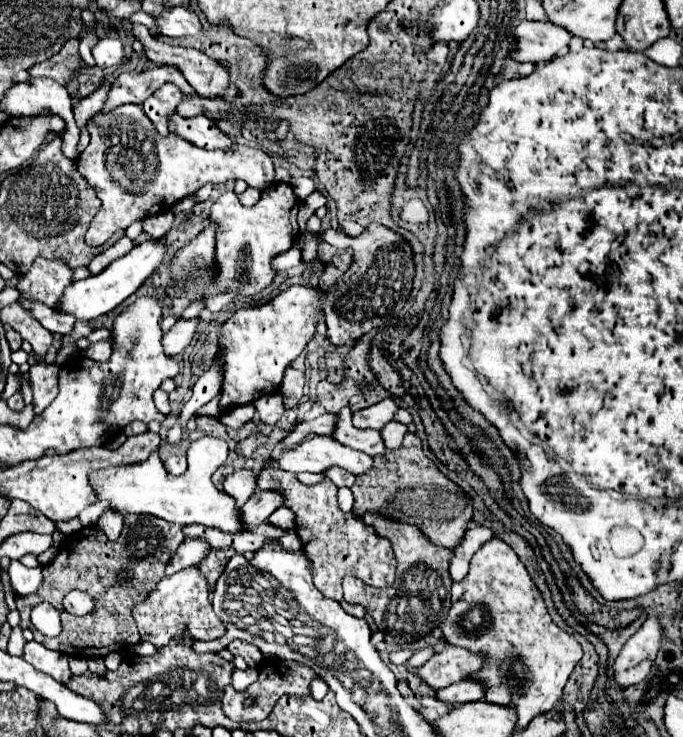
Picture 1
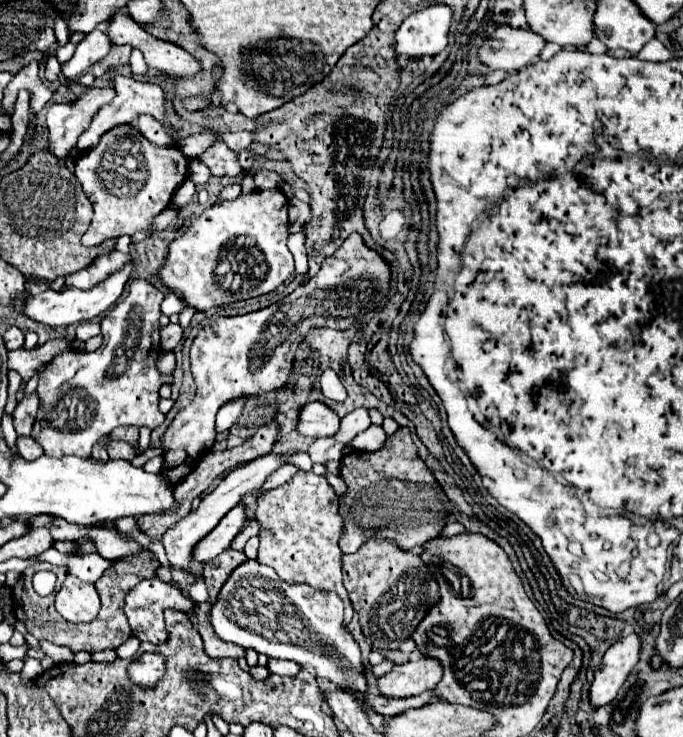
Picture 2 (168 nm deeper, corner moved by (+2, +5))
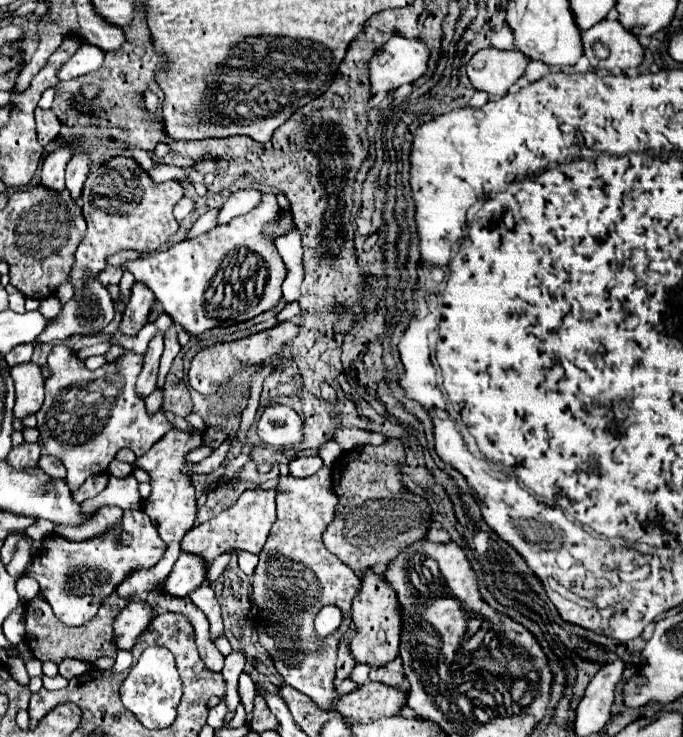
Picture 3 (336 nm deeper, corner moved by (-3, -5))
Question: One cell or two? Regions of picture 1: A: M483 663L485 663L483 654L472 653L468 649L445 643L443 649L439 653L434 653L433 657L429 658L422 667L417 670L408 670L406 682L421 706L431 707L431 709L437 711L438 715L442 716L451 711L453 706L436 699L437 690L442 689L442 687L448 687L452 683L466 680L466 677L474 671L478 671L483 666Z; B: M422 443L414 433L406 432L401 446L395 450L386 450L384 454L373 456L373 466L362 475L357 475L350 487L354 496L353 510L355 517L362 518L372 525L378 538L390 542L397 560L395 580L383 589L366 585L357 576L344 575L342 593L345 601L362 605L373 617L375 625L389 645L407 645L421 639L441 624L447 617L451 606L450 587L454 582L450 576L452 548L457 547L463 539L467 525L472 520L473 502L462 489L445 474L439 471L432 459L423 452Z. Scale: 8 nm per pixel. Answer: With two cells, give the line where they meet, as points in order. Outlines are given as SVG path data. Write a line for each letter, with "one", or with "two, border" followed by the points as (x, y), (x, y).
A: two, border (414, 670), (422, 682), (436, 691)
B: two, border (361, 517), (368, 512), (374, 512), (399, 522), (414, 524), (433, 544), (451, 548)

